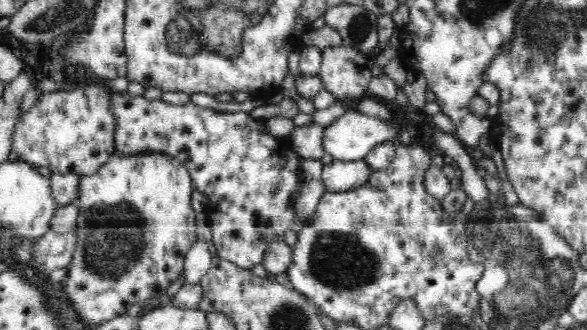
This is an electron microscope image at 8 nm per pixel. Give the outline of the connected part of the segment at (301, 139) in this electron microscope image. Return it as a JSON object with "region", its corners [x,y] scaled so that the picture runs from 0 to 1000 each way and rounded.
{"region":[[[528,373],[504,382],[491,415],[496,421],[497,448],[514,482],[545,485],[554,467],[550,400],[550,379]]]}

